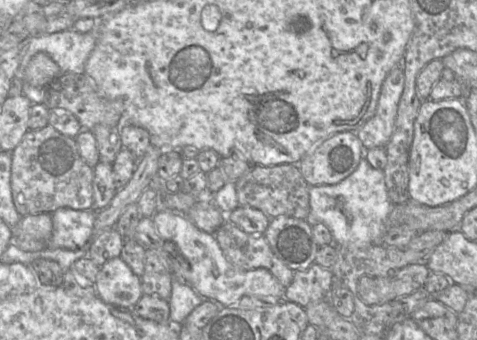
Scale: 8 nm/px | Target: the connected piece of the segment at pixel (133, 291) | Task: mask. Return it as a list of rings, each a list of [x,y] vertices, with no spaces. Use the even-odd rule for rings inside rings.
[[[120,257],[99,267],[94,287],[103,302],[120,308],[133,307],[143,295],[140,277]]]

